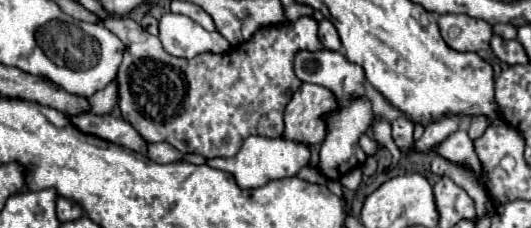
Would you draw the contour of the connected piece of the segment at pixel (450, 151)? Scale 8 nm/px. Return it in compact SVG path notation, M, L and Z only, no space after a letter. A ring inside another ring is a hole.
M459 130L451 134L445 142L435 146L433 150L443 158L449 158L451 162L469 162L469 166L473 166L473 170L477 170L477 176L481 178L481 166L477 166L477 154L473 154L473 142L467 136L467 132Z

